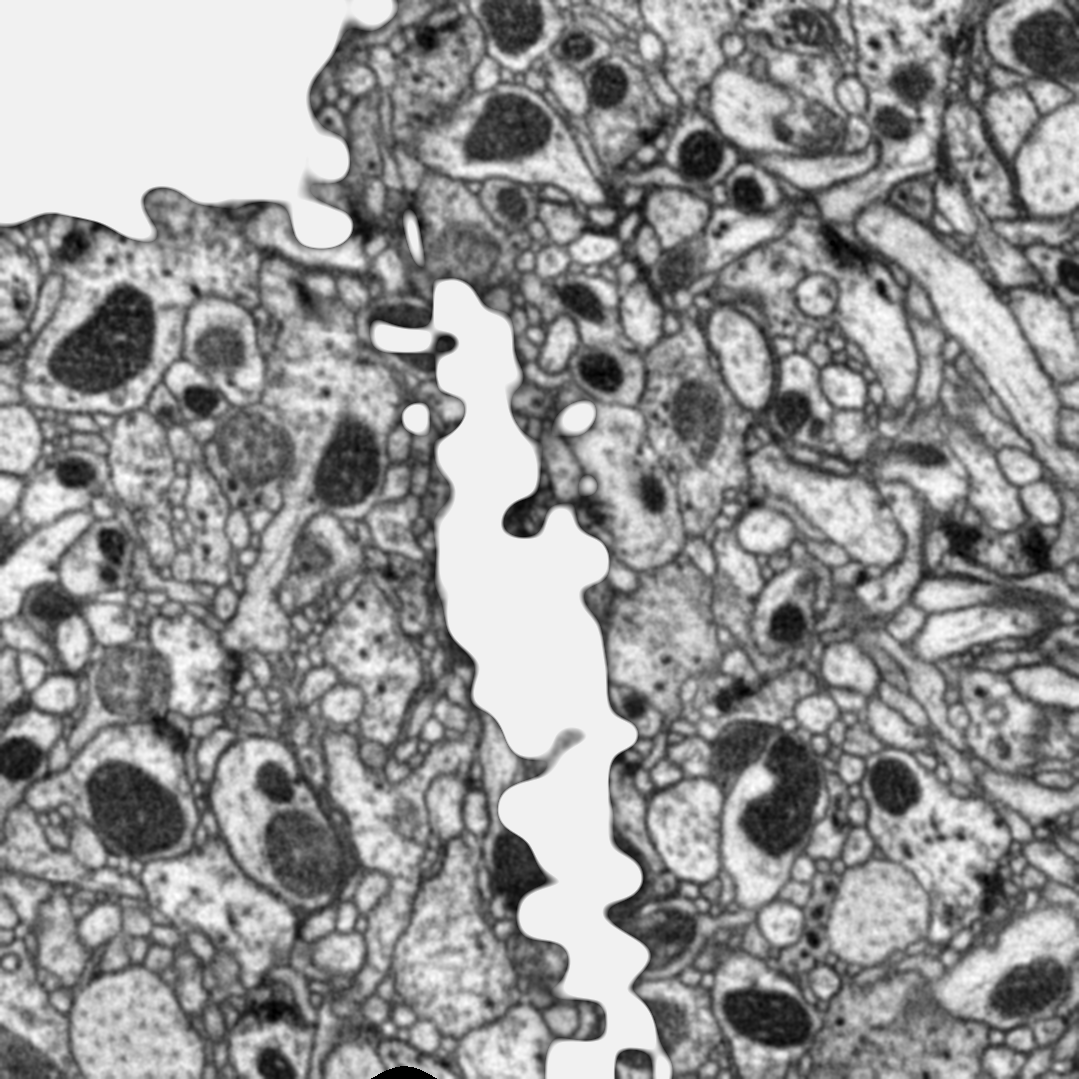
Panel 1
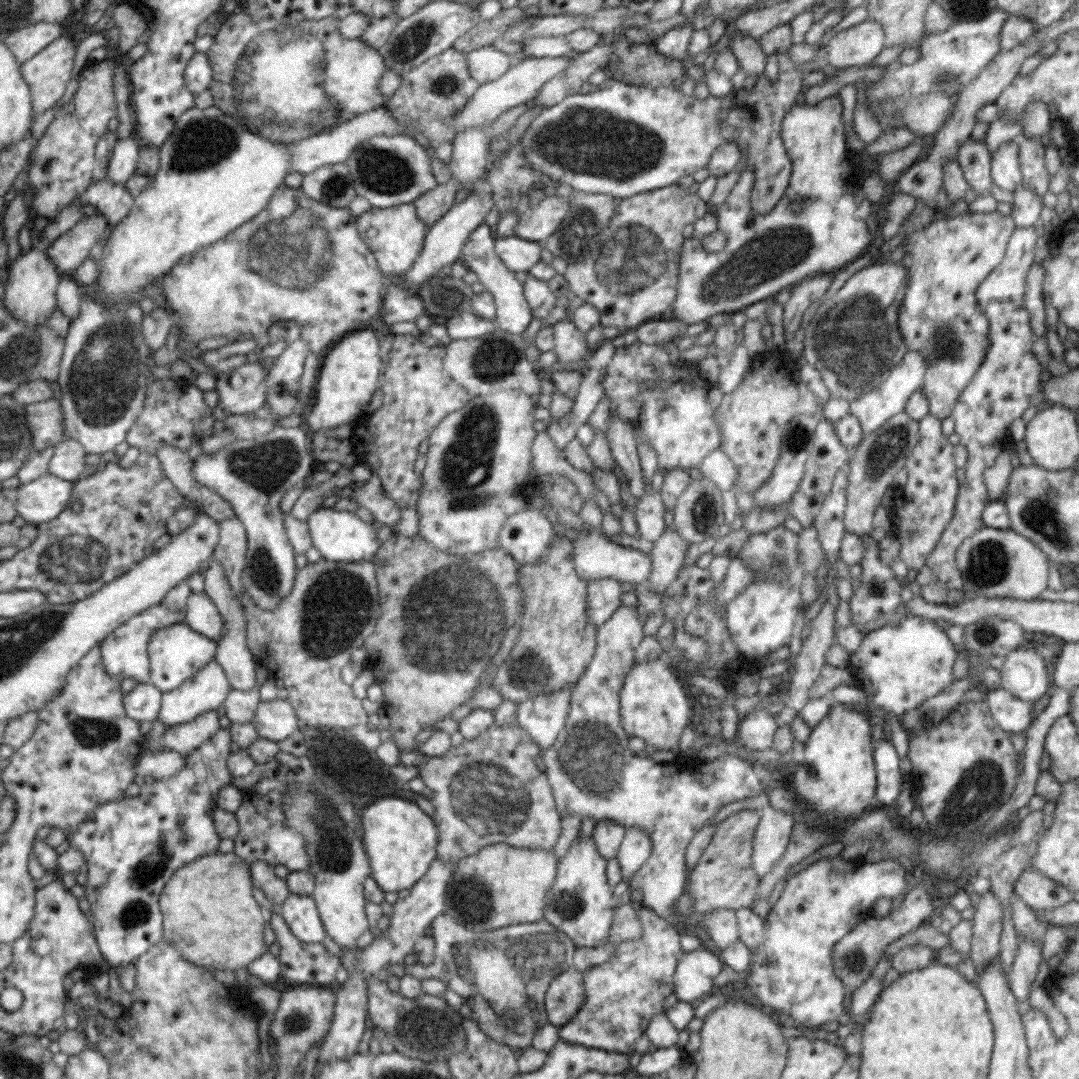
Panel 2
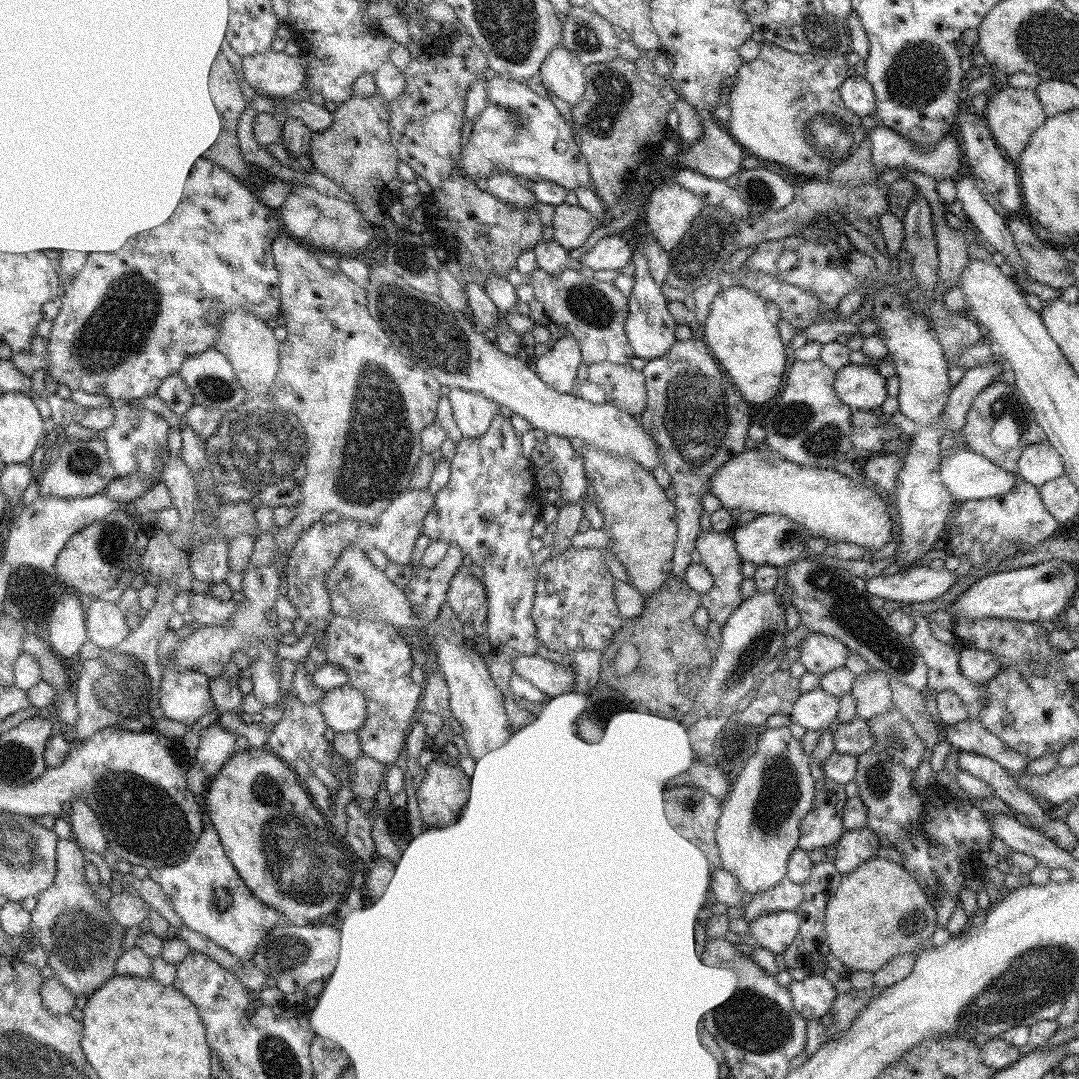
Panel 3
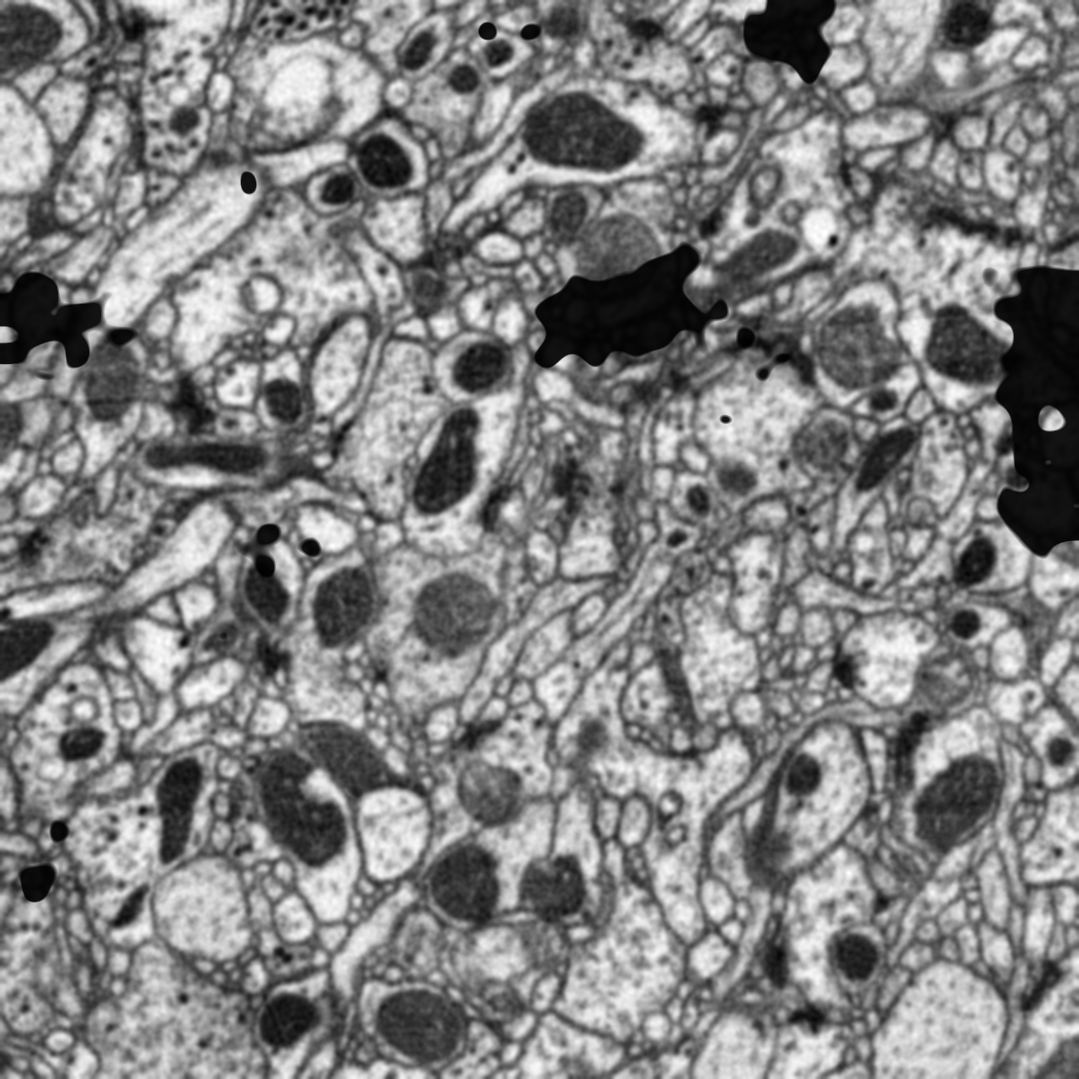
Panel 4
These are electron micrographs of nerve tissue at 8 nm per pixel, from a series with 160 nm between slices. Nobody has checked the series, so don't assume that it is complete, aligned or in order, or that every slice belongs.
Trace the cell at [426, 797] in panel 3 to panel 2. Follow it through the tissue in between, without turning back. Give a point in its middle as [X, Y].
[636, 847]

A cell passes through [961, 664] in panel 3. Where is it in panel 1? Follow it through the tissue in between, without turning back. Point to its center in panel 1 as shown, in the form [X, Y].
[1044, 684]

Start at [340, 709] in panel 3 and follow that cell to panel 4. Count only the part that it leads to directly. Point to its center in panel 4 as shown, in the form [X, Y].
[748, 709]

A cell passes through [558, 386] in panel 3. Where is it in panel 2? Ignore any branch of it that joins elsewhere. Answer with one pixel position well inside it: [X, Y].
[514, 312]

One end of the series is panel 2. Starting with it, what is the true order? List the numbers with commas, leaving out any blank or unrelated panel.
2, 4, 1, 3

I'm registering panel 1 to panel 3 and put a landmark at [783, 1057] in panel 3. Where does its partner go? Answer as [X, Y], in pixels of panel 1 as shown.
[784, 1050]

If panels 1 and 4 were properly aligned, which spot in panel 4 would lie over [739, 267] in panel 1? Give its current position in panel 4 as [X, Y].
[339, 267]

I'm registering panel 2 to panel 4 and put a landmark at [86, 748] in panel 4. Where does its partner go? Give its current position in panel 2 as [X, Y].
[99, 738]

